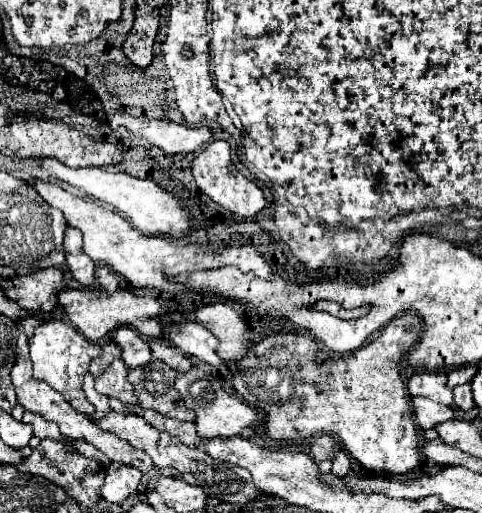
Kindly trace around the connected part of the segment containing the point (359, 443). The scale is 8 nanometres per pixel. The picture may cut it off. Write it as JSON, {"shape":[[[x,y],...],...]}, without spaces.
{"shape":[[[411,316],[409,318],[399,318],[399,320],[391,320],[381,332],[377,338],[373,338],[369,344],[353,350],[351,354],[345,354],[343,358],[327,352],[323,354],[323,350],[319,350],[319,344],[309,338],[309,336],[301,336],[301,334],[275,334],[275,336],[267,336],[265,340],[261,340],[259,344],[251,346],[249,352],[245,354],[245,358],[239,360],[237,364],[237,370],[235,370],[235,378],[233,378],[233,390],[255,410],[261,410],[263,412],[263,418],[265,418],[265,432],[271,440],[305,440],[307,436],[321,436],[321,434],[329,434],[329,436],[335,436],[341,446],[345,450],[349,450],[349,454],[361,462],[367,470],[375,470],[375,472],[387,472],[391,476],[403,476],[407,474],[409,470],[415,470],[419,466],[419,430],[415,426],[415,420],[413,420],[413,414],[411,414],[411,406],[409,406],[409,400],[407,400],[407,384],[405,380],[401,378],[401,362],[403,362],[403,356],[407,352],[409,346],[413,346],[417,340],[419,340],[419,334],[423,332],[423,322],[417,318],[417,316]]]}

